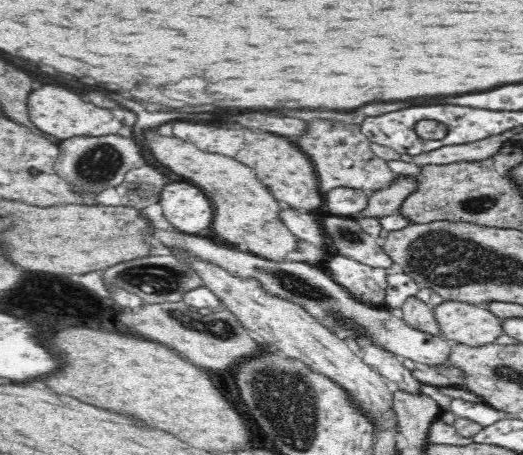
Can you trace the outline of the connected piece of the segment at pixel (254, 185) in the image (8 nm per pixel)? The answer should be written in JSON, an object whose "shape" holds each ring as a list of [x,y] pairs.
{"shape":[[[149,129],[143,133],[143,137],[147,141],[153,159],[159,165],[179,175],[183,181],[189,181],[201,191],[205,191],[215,209],[211,229],[221,239],[237,245],[245,243],[247,252],[269,260],[279,261],[297,257],[298,238],[283,227],[275,197],[265,189],[265,185],[261,185],[261,181],[255,177],[255,173],[249,167],[231,157],[223,157],[217,153],[203,153],[201,149],[197,149],[187,141],[179,141],[175,137],[163,137]]]}

